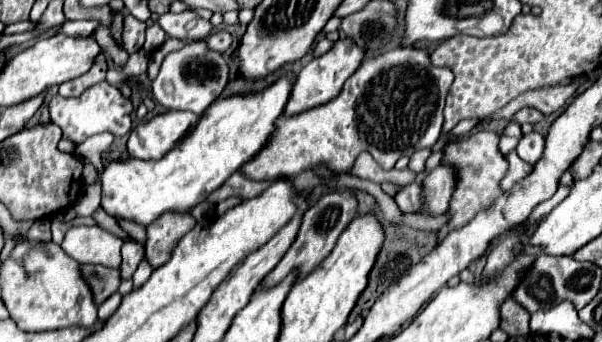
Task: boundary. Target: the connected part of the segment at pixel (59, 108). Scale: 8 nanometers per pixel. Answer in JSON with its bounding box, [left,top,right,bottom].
[49,81,133,145]

